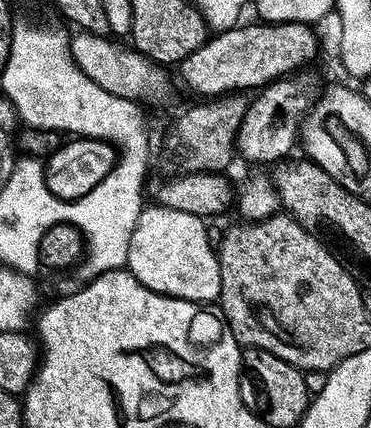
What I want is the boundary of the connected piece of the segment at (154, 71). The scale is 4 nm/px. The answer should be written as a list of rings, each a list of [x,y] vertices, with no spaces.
[[[78,32],[72,38],[73,57],[77,67],[84,71],[95,83],[120,99],[131,100],[142,106],[161,105],[173,93],[170,70],[164,65],[156,65],[150,57],[144,57],[132,47],[124,49],[116,40],[96,37],[95,34]]]

